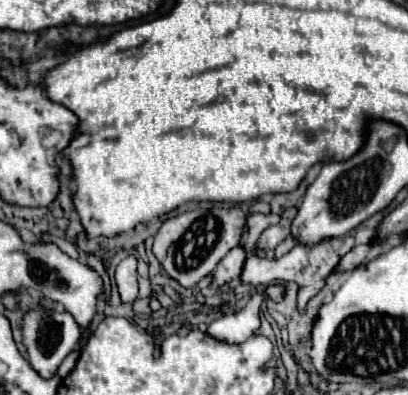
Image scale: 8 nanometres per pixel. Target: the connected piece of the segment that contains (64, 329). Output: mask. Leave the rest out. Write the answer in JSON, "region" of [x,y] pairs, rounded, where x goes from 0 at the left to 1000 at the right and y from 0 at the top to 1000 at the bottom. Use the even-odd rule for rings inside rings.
{"region":[[[78,782],[59,797],[59,873],[74,899],[74,924],[103,959],[127,959],[157,914],[157,904],[181,889],[196,858],[196,823],[181,813],[172,792],[137,792],[108,782]]]}

